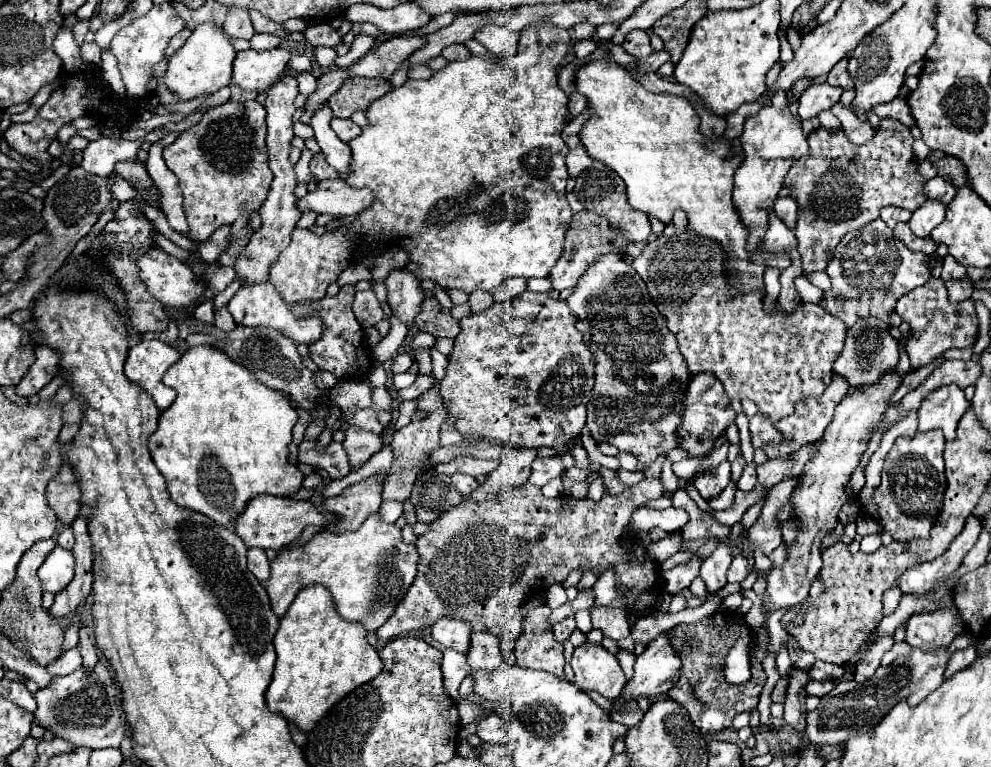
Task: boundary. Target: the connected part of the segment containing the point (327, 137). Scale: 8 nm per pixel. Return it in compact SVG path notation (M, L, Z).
M324 106L322 110L318 110L318 114L312 116L310 120L310 126L314 130L314 138L318 142L318 146L322 148L324 156L326 156L326 162L338 172L338 176L342 180L346 180L352 172L352 152L350 152L350 146L340 142L340 138L334 134L334 130L330 128L330 120L332 120L332 114L330 114L330 108Z

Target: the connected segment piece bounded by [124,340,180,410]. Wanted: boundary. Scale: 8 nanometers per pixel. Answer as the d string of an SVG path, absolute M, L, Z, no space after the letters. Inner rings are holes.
M144 340L128 350L124 374L152 396L158 410L166 410L174 402L176 392L162 384L162 376L178 358L180 352L168 344L160 340Z

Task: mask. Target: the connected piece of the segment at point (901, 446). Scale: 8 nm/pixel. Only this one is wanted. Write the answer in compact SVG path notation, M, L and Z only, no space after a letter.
M942 430L916 434L914 438L898 438L894 448L888 452L882 470L882 482L870 500L878 508L878 518L884 532L888 532L894 540L902 542L914 538L930 538L930 530L938 522L946 492L942 452Z

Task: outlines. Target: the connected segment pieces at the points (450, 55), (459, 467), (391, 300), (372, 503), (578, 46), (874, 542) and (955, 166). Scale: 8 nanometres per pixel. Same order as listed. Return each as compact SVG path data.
M450 44L450 46L446 46L446 48L442 50L442 56L444 56L448 62L452 62L452 60L466 60L466 58L470 56L470 52L466 50L464 44Z
M458 456L448 464L438 464L436 470L440 474L454 474L454 472L462 472L462 474L470 474L470 476L480 476L480 474L490 474L498 468L498 460L480 460L474 456Z
M394 268L386 276L384 284L388 288L388 304L392 312L406 326L414 326L414 314L418 314L418 306L422 304L424 298L420 280L406 268Z
M372 476L360 484L346 488L340 496L324 500L322 510L338 518L348 518L348 530L356 530L366 520L366 514L372 514L380 508L380 502L382 486L378 486Z
M578 40L574 44L574 52L576 52L578 58L586 58L588 54L594 52L594 48L596 48L596 42L594 40Z
M866 536L866 538L860 540L860 552L864 552L864 554L876 552L880 546L882 546L880 536Z
M944 156L942 160L934 162L936 168L938 168L938 174L944 176L944 178L950 178L950 182L960 188L966 184L966 166L960 162L960 158L956 156Z

